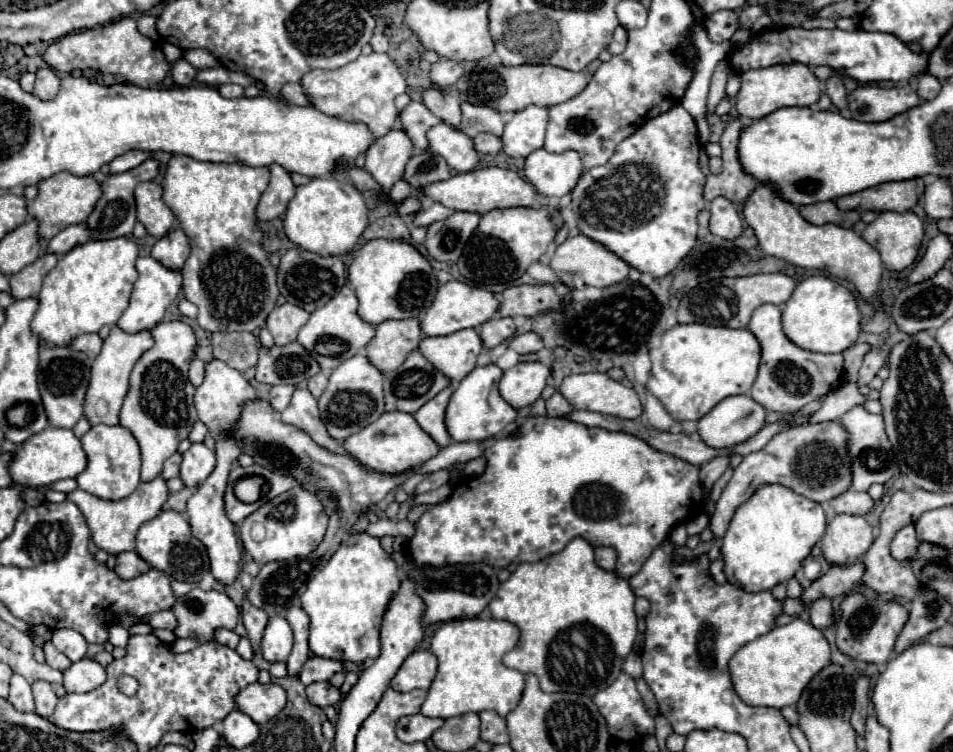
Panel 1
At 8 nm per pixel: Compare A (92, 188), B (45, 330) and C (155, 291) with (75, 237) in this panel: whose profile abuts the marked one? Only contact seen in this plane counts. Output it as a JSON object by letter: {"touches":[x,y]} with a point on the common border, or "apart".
{"A":{"touches":[64,228]},"B":{"touches":[74,246]},"C":"apart"}

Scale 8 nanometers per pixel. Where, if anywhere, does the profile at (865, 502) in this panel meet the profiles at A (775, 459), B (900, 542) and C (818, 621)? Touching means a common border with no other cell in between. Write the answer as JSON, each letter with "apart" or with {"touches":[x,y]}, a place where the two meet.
{"A":{"touches":[837,495]},"B":"apart","C":"apart"}

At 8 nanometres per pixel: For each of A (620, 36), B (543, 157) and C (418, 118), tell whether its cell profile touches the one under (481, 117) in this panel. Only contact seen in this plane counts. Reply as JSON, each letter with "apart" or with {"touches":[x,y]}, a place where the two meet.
{"A":"apart","B":"apart","C":"apart"}

